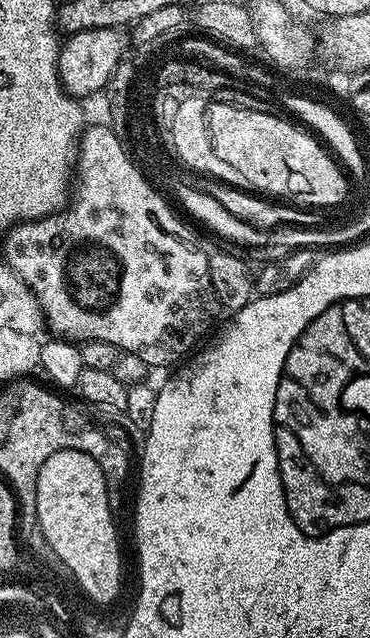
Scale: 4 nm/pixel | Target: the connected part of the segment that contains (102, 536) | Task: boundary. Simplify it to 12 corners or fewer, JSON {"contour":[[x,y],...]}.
{"contour":[[54,452],[38,514],[89,599],[122,594],[101,468]]}

